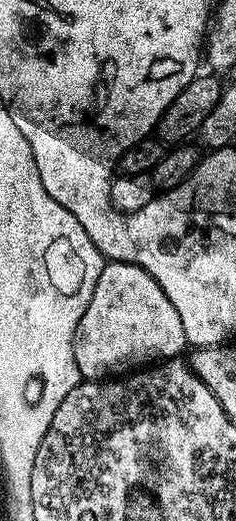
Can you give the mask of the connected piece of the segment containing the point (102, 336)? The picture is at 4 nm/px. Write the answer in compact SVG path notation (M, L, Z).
M120 261L104 264L97 287L93 287L93 299L89 299L75 332L75 362L80 378L102 381L108 375L130 374L140 367L178 358L182 354L179 352L187 348L181 315L177 315L177 307L169 303L159 284L136 265Z

